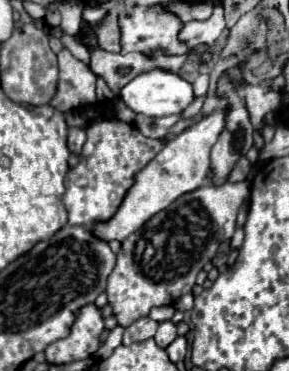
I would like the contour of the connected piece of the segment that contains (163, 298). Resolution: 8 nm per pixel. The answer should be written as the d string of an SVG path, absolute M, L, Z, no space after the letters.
M247 181L223 183L223 187L203 185L181 195L121 243L117 265L107 279L107 297L119 325L127 327L151 307L173 305L181 295L191 293L197 273L215 257L225 233L235 231L237 211L245 197L249 197Z

